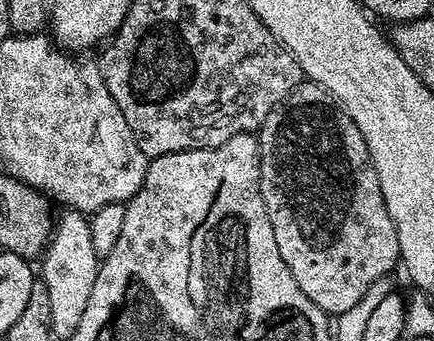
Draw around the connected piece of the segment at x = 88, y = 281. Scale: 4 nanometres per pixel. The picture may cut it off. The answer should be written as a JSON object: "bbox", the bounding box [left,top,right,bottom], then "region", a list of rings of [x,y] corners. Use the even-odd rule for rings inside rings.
{"bbox":[43,211,99,323],"region":[[[65,211],[56,218],[55,232],[52,234],[43,254],[45,261],[45,285],[49,288],[47,308],[52,320],[75,323],[83,319],[83,311],[87,307],[87,299],[91,295],[91,287],[97,278],[99,254],[93,247],[89,234],[89,222],[86,214],[76,211]]]}

